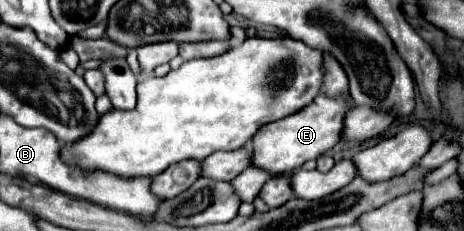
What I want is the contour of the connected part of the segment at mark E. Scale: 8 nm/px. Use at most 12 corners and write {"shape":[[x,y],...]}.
{"shape":[[347,97],[261,127],[253,163],[293,173],[341,141]]}

